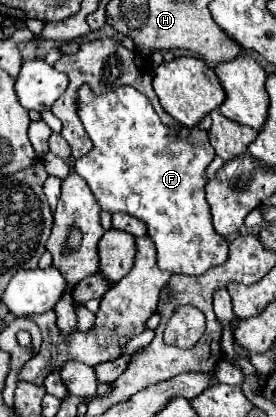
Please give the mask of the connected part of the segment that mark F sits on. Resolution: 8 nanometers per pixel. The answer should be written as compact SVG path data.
M82 86L78 92L78 104L80 120L90 140L94 142L94 148L74 162L74 170L88 182L100 208L112 214L126 212L146 224L148 236L158 250L160 270L168 270L172 274L200 276L212 266L224 264L224 260L228 258L228 242L226 238L220 238L212 228L212 216L208 200L204 196L206 168L216 156L208 140L208 132L200 130L198 126L188 128L180 124L168 128L160 122L146 96L136 92L132 86L124 86L102 96L94 96L88 86Z

